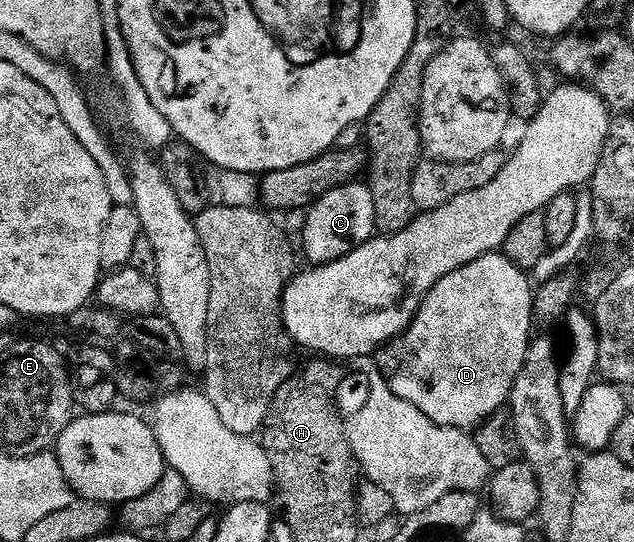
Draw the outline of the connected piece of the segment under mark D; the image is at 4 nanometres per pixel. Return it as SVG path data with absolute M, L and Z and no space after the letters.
M502 252L486 254L461 268L457 268L457 272L449 272L449 276L440 280L423 298L418 312L415 313L415 319L411 321L407 331L378 351L377 365L379 371L383 373L383 379L389 384L389 388L397 396L401 396L401 400L409 400L409 404L421 408L421 412L425 412L425 416L429 416L429 420L442 426L455 426L458 430L470 431L472 428L482 426L488 418L496 417L502 411L499 409L502 406L504 409L508 405L514 382L522 370L522 365L525 364L527 350L533 341L533 333L531 334L531 326L533 327L533 282L531 286L531 282L527 278L530 277L525 271L520 266L514 266Z

